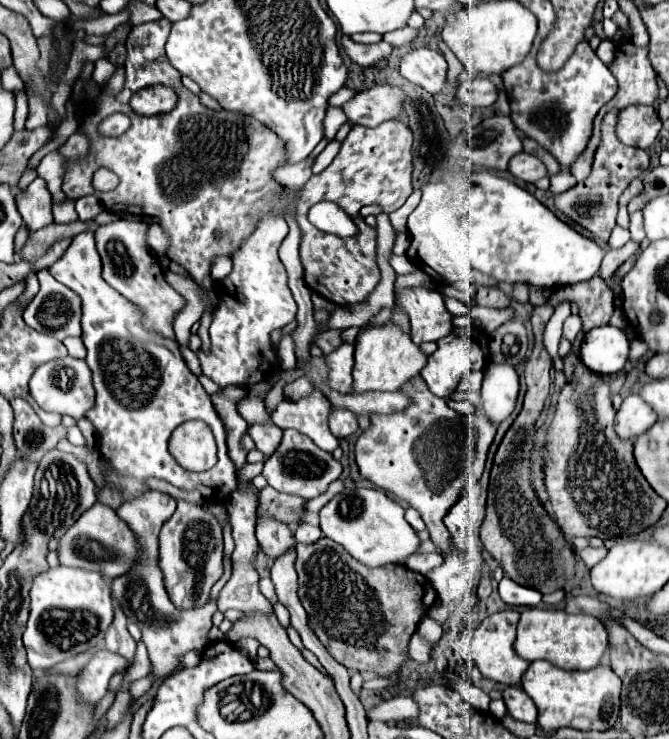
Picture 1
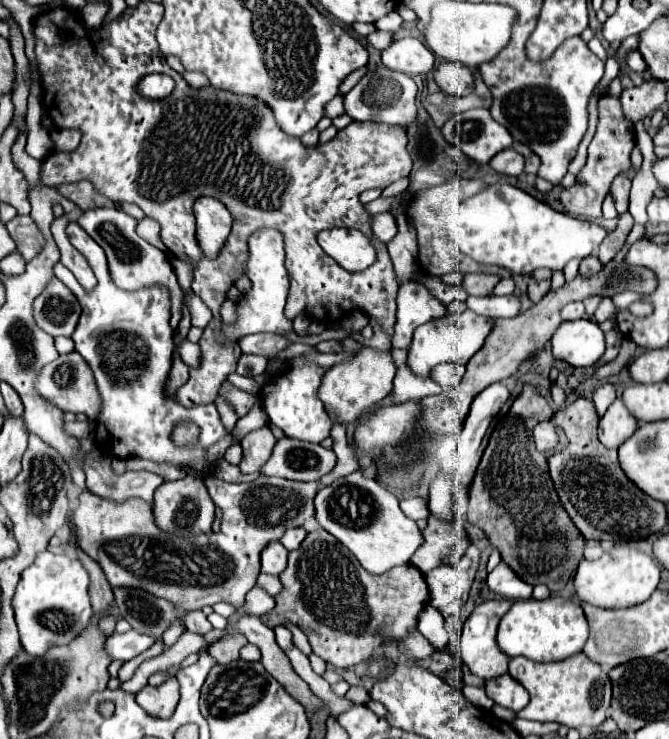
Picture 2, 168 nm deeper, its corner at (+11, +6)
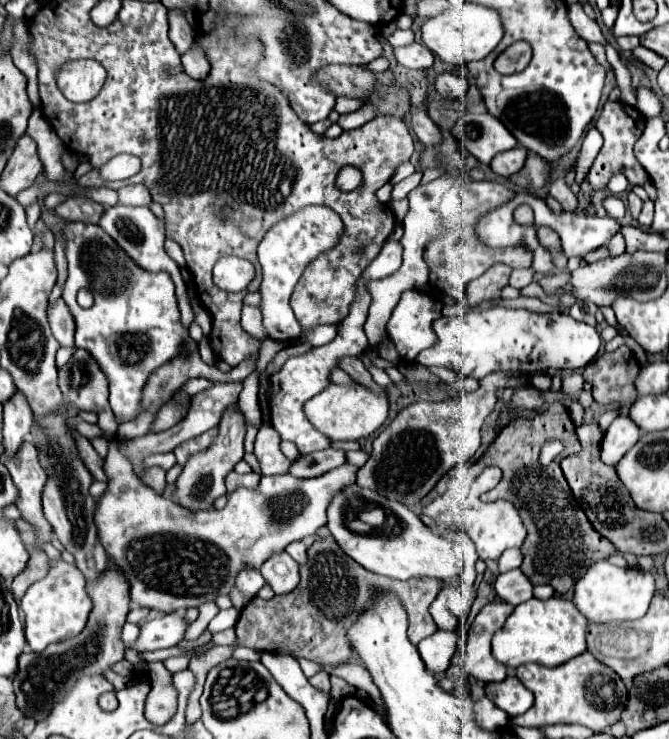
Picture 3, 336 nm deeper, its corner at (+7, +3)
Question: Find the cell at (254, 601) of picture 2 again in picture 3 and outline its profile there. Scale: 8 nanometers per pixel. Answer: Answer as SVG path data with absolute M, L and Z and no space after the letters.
M235 629L215 633L215 635L213 635L213 643L215 643L215 645L235 645L235 643L237 643L237 639L235 639Z

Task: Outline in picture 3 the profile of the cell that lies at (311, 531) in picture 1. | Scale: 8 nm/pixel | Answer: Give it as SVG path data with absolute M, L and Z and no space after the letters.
M295 541L295 543L291 543L285 551L287 551L299 565L305 565L305 561L307 561L307 547L305 547L305 543Z

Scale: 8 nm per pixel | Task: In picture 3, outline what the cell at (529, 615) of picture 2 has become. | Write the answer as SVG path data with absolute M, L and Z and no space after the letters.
M551 597L547 601L529 599L515 607L505 625L493 635L493 657L505 663L507 669L517 669L525 663L539 663L557 667L581 653L585 653L587 621L581 611L567 599Z

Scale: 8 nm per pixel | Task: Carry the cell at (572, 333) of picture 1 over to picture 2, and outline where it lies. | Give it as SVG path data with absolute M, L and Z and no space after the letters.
M571 302L571 304L567 304L567 306L561 310L561 318L563 318L563 320L579 320L579 318L585 318L583 302Z

